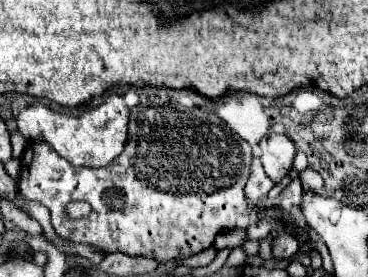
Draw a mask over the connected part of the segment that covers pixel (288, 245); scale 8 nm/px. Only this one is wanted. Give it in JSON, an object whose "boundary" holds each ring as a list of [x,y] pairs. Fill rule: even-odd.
{"boundary":[[[277,235],[273,239],[273,259],[275,261],[289,261],[299,251],[299,243],[293,235]]]}

